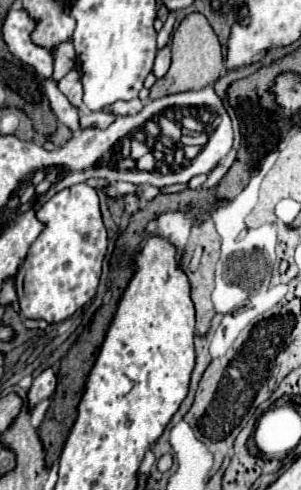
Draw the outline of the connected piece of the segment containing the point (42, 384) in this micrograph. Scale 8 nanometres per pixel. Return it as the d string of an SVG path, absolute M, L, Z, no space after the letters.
M47 369L47 371L43 371L39 377L35 377L33 387L31 387L29 393L27 393L27 405L29 405L31 411L33 411L45 397L51 397L51 393L55 391L55 383L57 383L57 379L55 379L55 373L53 373L51 369Z

